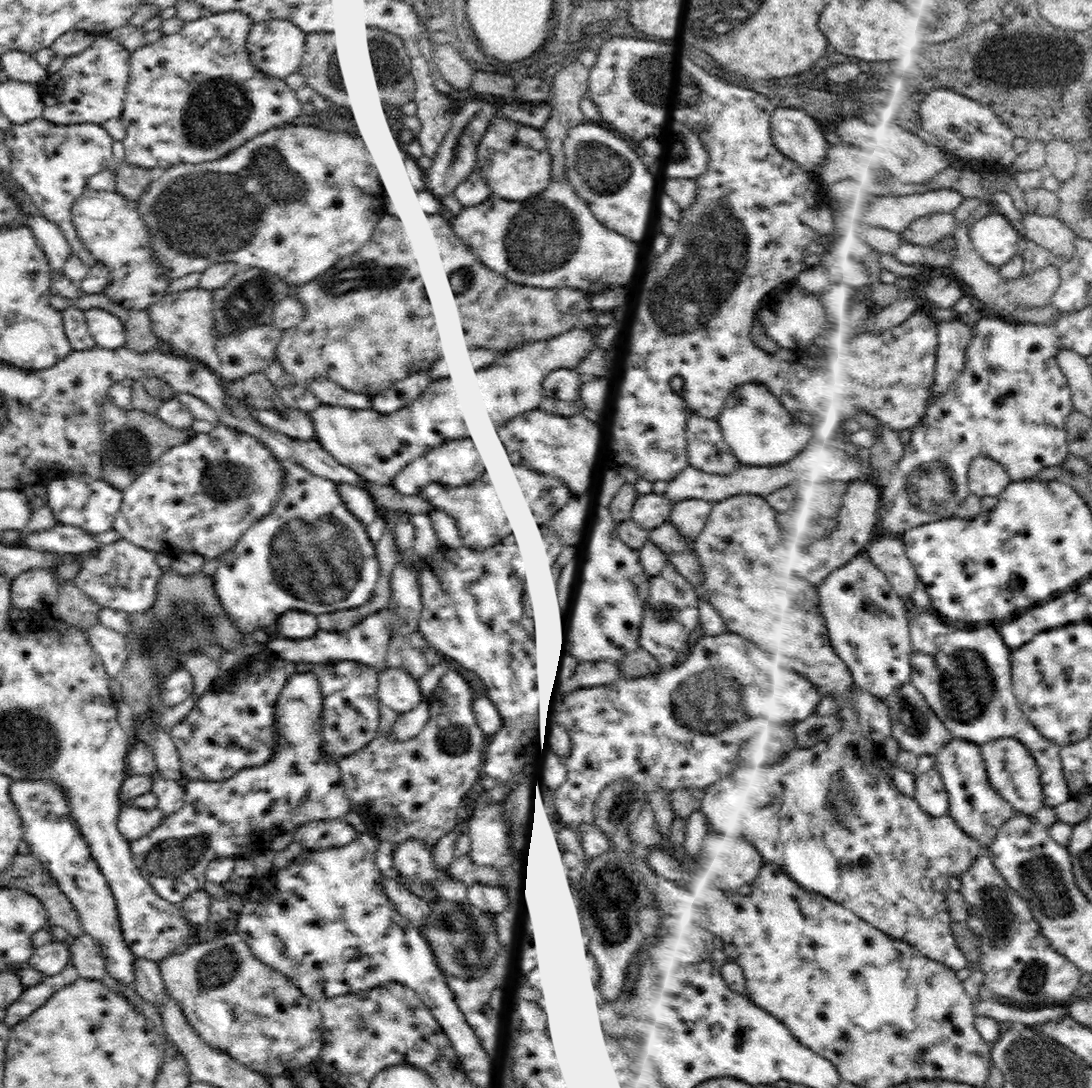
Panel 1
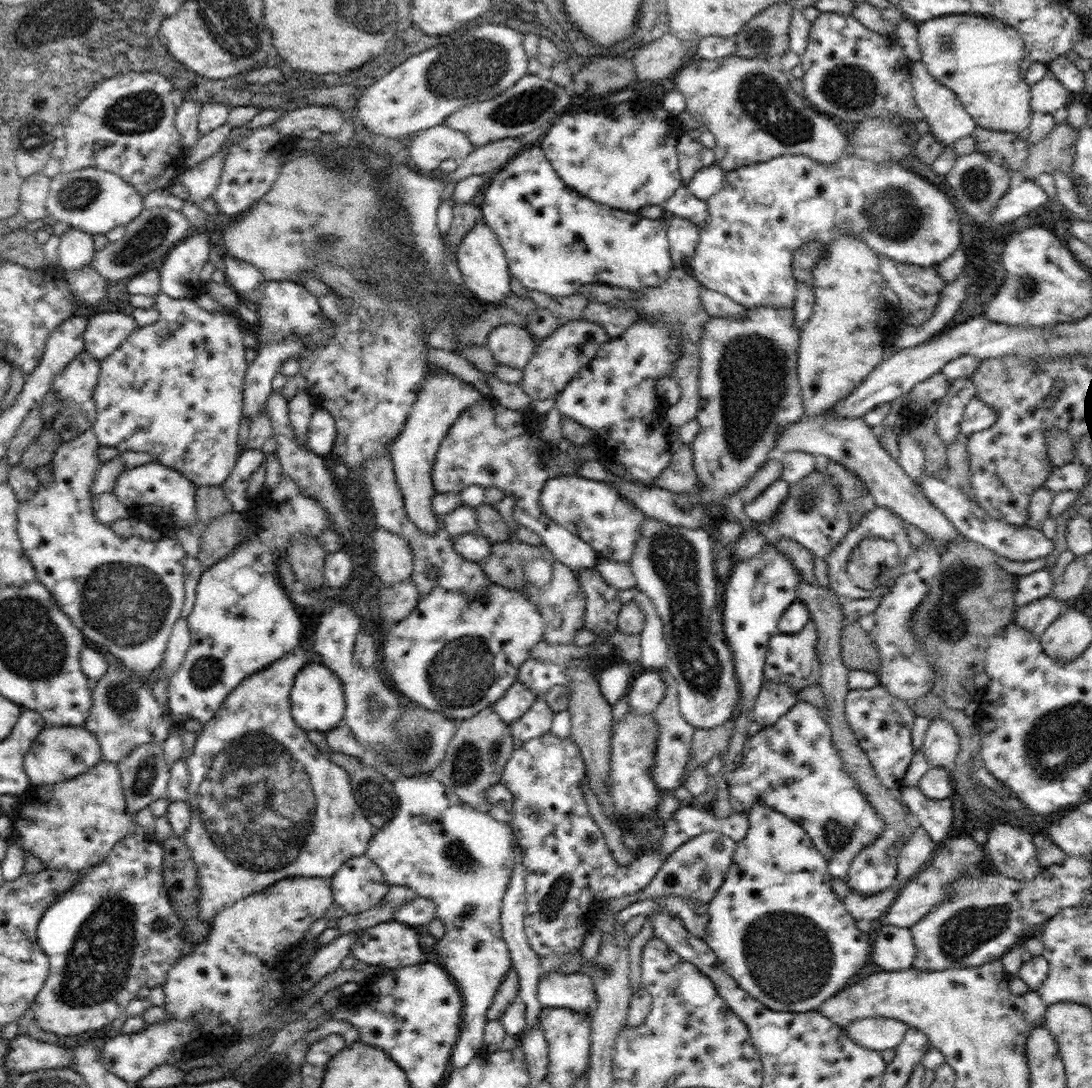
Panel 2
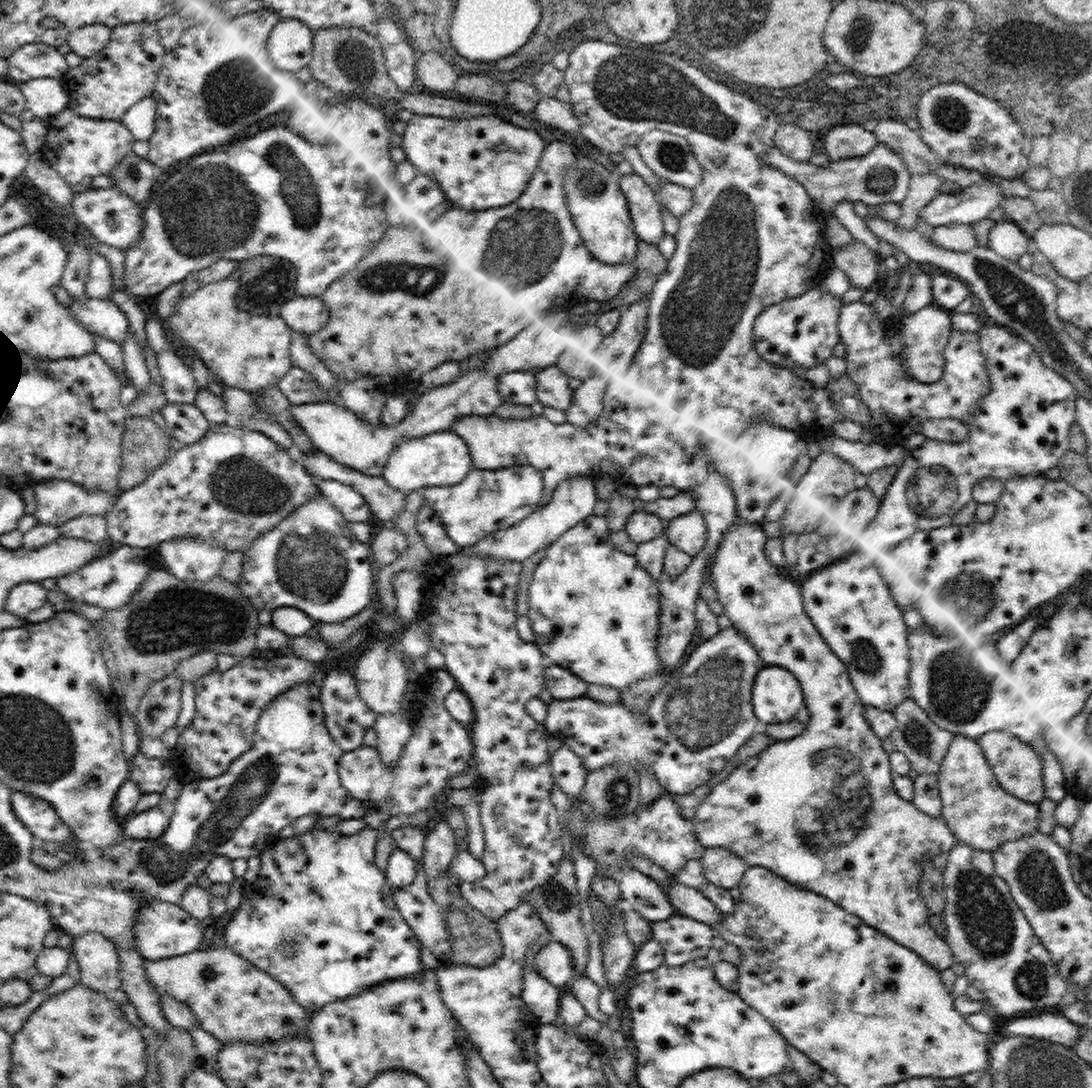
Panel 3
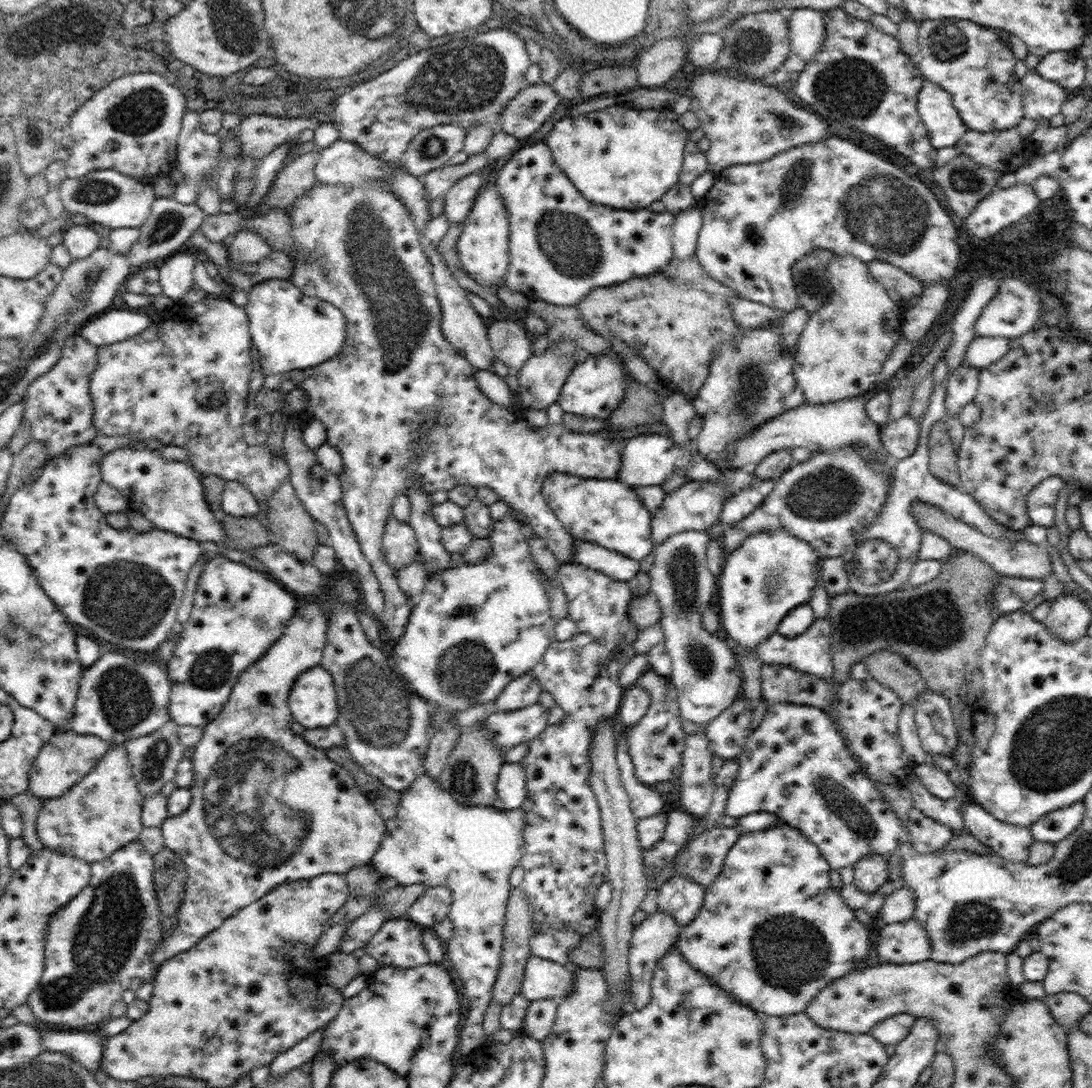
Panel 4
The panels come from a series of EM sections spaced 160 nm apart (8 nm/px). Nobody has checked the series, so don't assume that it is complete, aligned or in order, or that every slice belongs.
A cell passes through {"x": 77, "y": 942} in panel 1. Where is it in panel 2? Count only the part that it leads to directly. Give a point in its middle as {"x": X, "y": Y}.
{"x": 982, "y": 1029}

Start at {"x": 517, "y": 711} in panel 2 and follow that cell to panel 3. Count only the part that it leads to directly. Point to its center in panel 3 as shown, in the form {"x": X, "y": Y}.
{"x": 563, "y": 685}

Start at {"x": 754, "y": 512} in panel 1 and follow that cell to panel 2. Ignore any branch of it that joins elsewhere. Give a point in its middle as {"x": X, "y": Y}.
{"x": 267, "y": 805}

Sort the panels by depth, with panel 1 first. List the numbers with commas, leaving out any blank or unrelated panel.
1, 3, 4, 2

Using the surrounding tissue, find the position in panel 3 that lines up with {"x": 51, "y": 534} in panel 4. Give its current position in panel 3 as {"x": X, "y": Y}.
{"x": 1044, "y": 538}

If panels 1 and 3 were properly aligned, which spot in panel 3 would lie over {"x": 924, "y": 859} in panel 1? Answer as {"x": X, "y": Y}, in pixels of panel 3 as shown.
{"x": 917, "y": 853}

